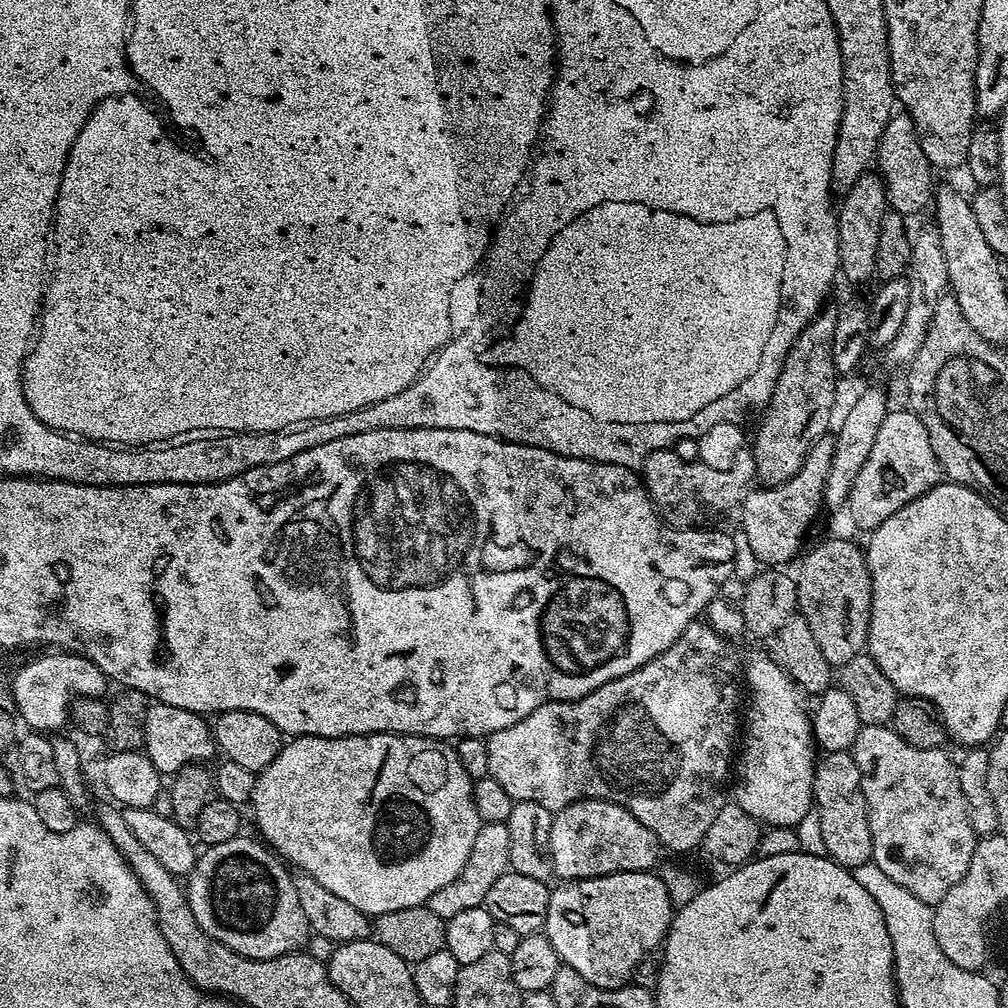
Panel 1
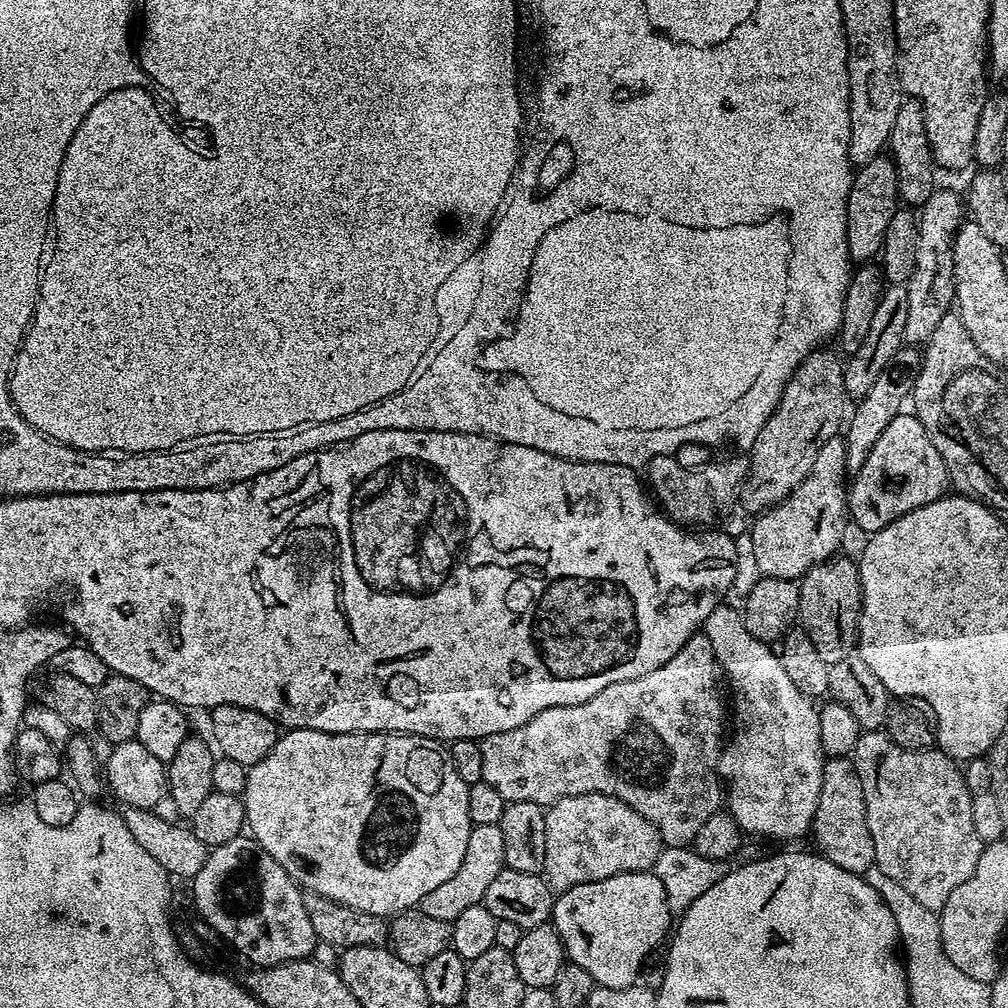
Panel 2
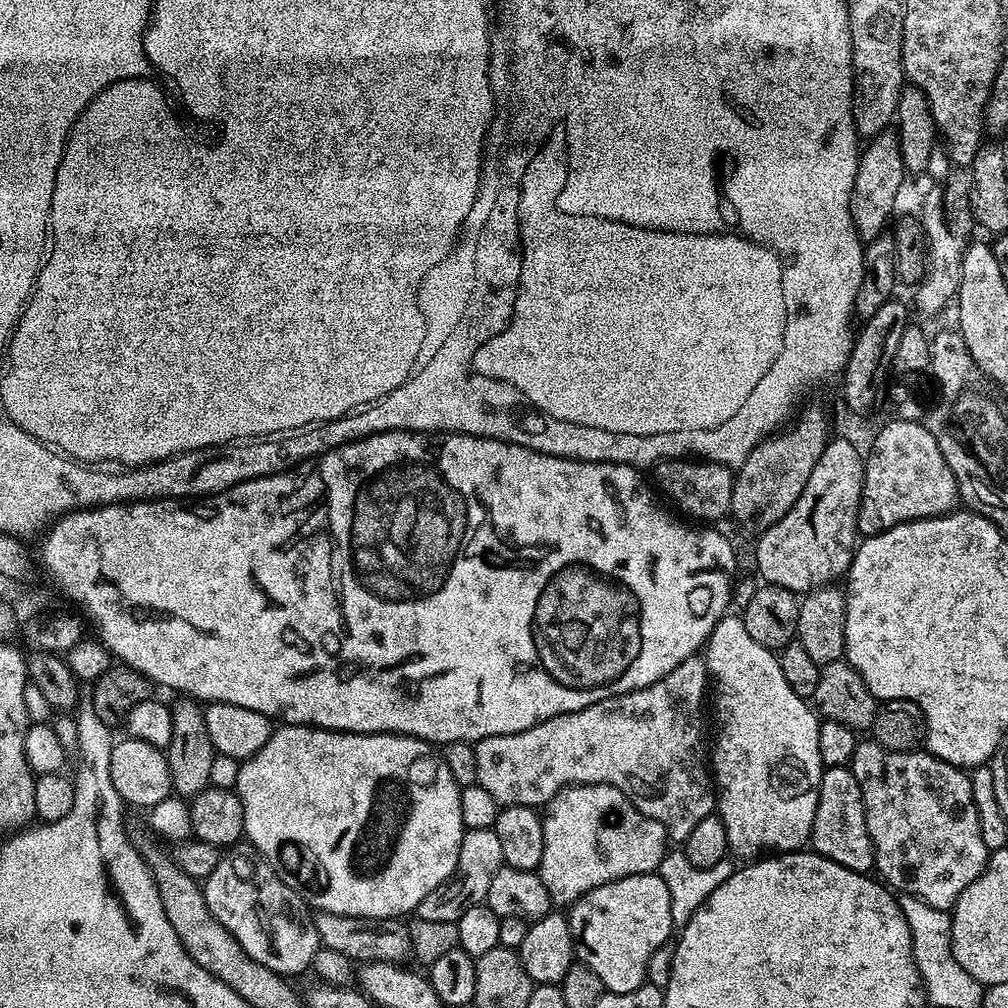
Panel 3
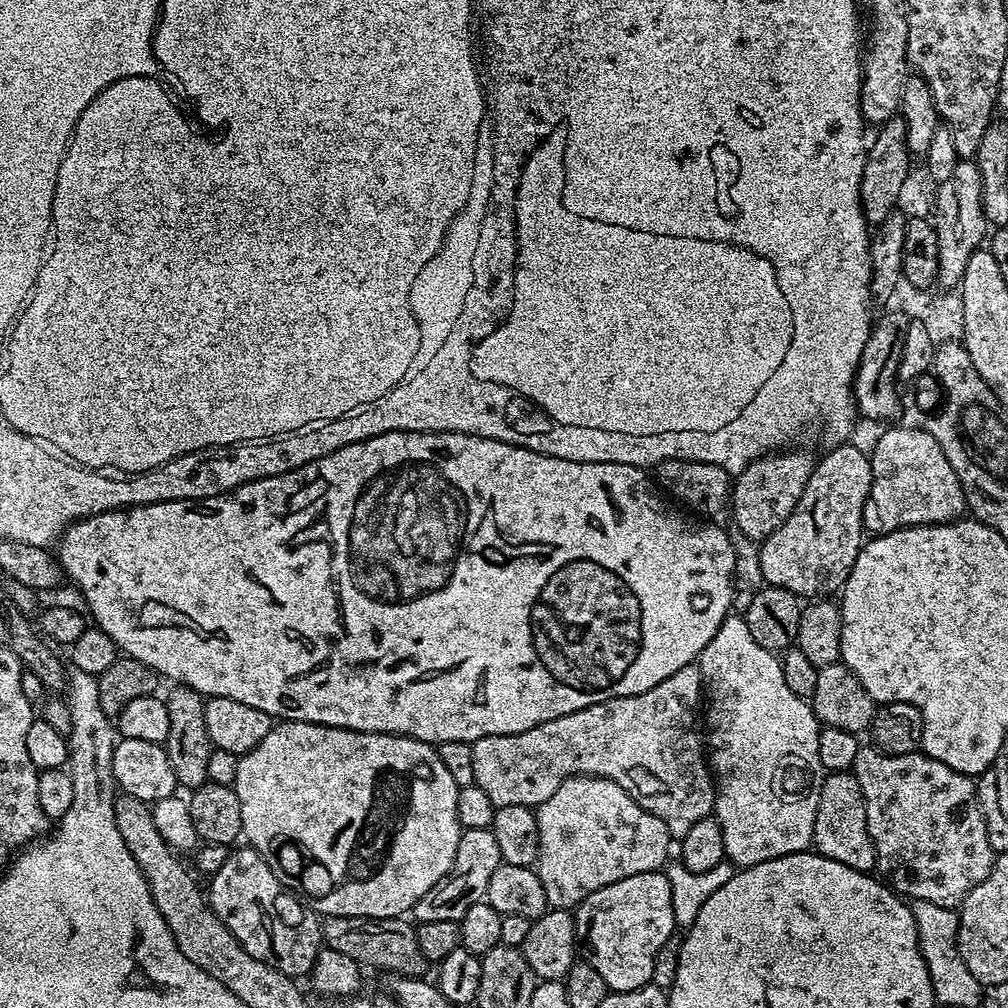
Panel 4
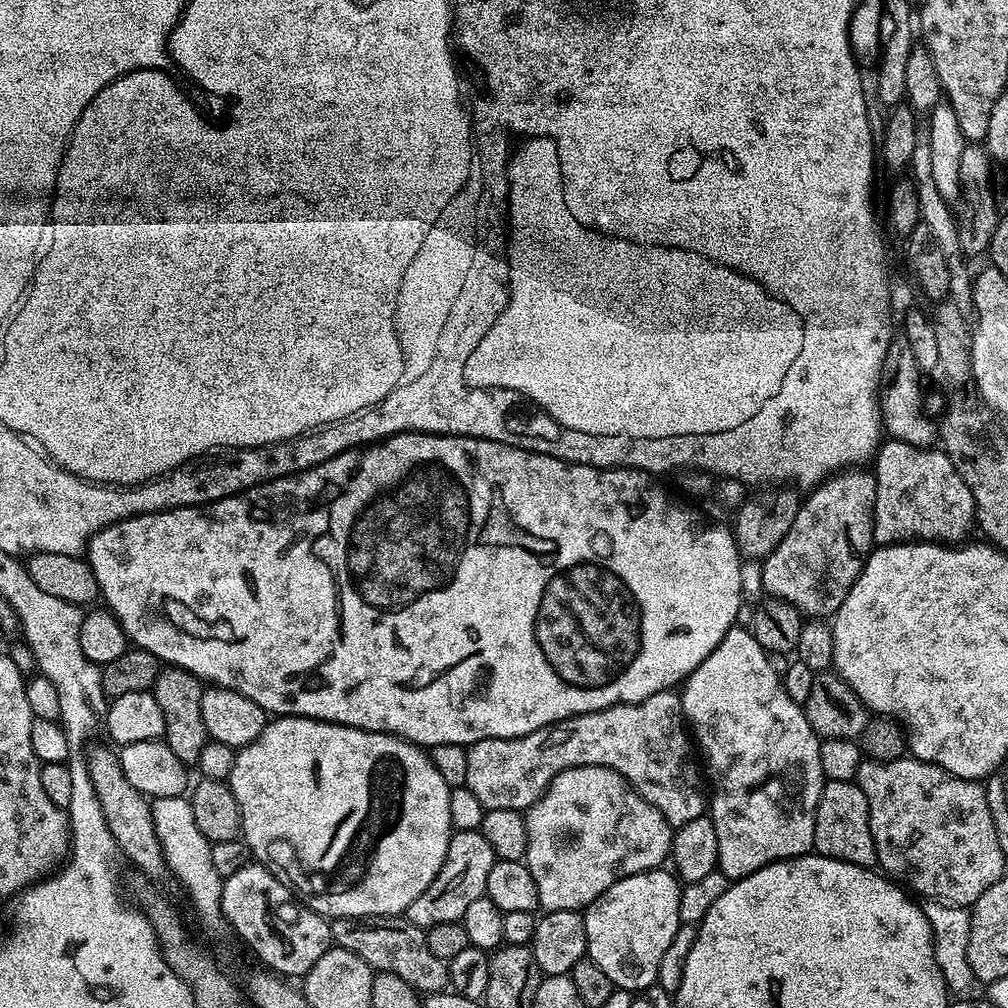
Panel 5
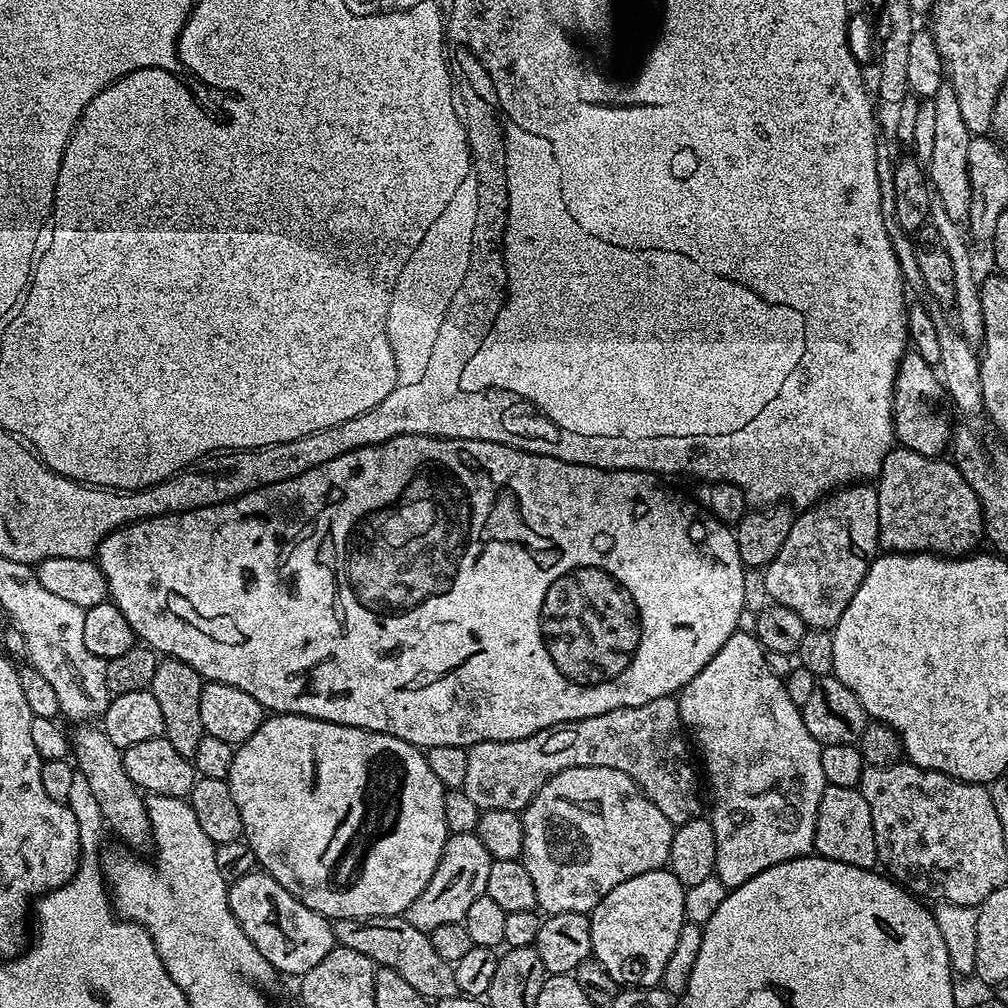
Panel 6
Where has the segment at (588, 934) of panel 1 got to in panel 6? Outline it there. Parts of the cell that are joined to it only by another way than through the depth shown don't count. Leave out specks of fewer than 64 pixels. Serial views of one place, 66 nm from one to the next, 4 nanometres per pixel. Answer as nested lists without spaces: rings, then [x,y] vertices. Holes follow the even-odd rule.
[[[667,867],[655,868],[646,874],[638,874],[610,890],[602,902],[593,908],[590,922],[590,942],[592,956],[605,968],[621,986],[631,986],[636,990],[647,990],[657,987],[664,979],[666,961],[669,960],[674,945],[678,942],[678,934],[682,934],[682,926],[686,923],[684,914],[685,886],[678,882],[676,875]]]

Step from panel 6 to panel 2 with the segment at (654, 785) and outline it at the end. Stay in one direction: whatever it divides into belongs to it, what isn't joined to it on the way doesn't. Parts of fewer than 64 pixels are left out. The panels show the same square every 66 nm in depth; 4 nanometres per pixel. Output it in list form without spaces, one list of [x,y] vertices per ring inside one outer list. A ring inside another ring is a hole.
[[[697,634],[689,638],[686,646],[670,658],[658,670],[650,670],[650,674],[642,674],[642,678],[634,678],[630,682],[614,682],[606,686],[594,698],[586,702],[578,702],[574,706],[554,706],[542,710],[530,722],[518,726],[514,730],[502,730],[502,734],[490,734],[480,741],[482,750],[482,780],[490,782],[498,794],[502,794],[505,802],[534,802],[541,806],[547,806],[558,802],[563,796],[577,796],[578,794],[606,794],[607,796],[616,796],[626,806],[638,810],[642,818],[649,820],[654,827],[660,832],[660,839],[670,847],[688,846],[695,841],[698,829],[705,824],[715,812],[721,811],[722,808],[722,781],[716,767],[720,761],[720,749],[724,736],[724,708],[720,705],[720,692],[716,689],[716,676],[718,677],[718,665],[716,655],[710,646],[708,637],[703,634]]]

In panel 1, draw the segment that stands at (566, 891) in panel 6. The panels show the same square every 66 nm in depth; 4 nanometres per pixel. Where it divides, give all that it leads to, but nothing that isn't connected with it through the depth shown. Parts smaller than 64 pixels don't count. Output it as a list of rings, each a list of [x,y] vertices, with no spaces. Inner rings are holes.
[[[579,800],[553,815],[550,826],[552,871],[561,881],[585,880],[615,872],[647,872],[662,855],[658,838],[630,810],[609,800]]]

